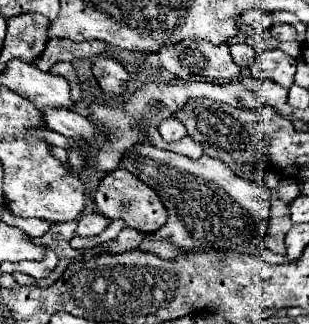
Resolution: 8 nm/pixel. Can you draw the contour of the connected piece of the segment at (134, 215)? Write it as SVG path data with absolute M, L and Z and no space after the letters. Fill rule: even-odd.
M124 168L110 172L100 182L100 186L96 190L96 206L98 206L100 214L104 214L106 218L124 220L128 228L134 228L140 232L156 232L166 222L166 208L160 202L160 198L156 196L156 192Z

